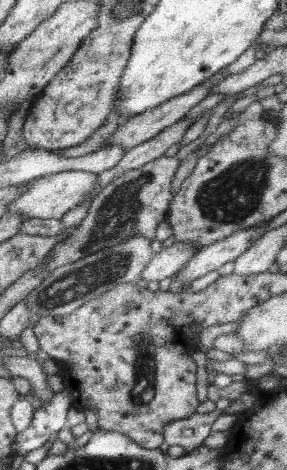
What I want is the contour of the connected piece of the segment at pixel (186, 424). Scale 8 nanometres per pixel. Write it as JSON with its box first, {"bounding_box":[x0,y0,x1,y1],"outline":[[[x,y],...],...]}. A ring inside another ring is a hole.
{"bounding_box":[163,409,223,454],"outline":[[[213,409],[209,413],[195,412],[187,418],[171,421],[163,428],[163,440],[169,446],[183,446],[190,454],[204,444],[204,440],[212,433],[211,425],[221,413],[223,412]]]}

